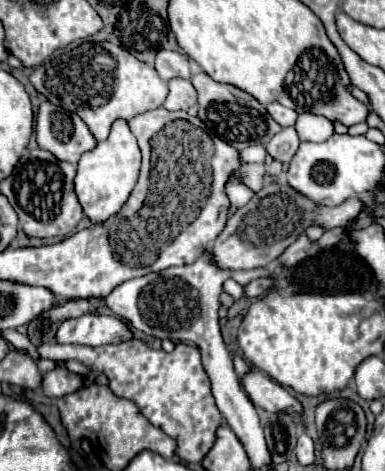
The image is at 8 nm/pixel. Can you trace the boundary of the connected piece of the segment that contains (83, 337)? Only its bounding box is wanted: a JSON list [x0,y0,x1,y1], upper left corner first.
[56,314,134,346]

